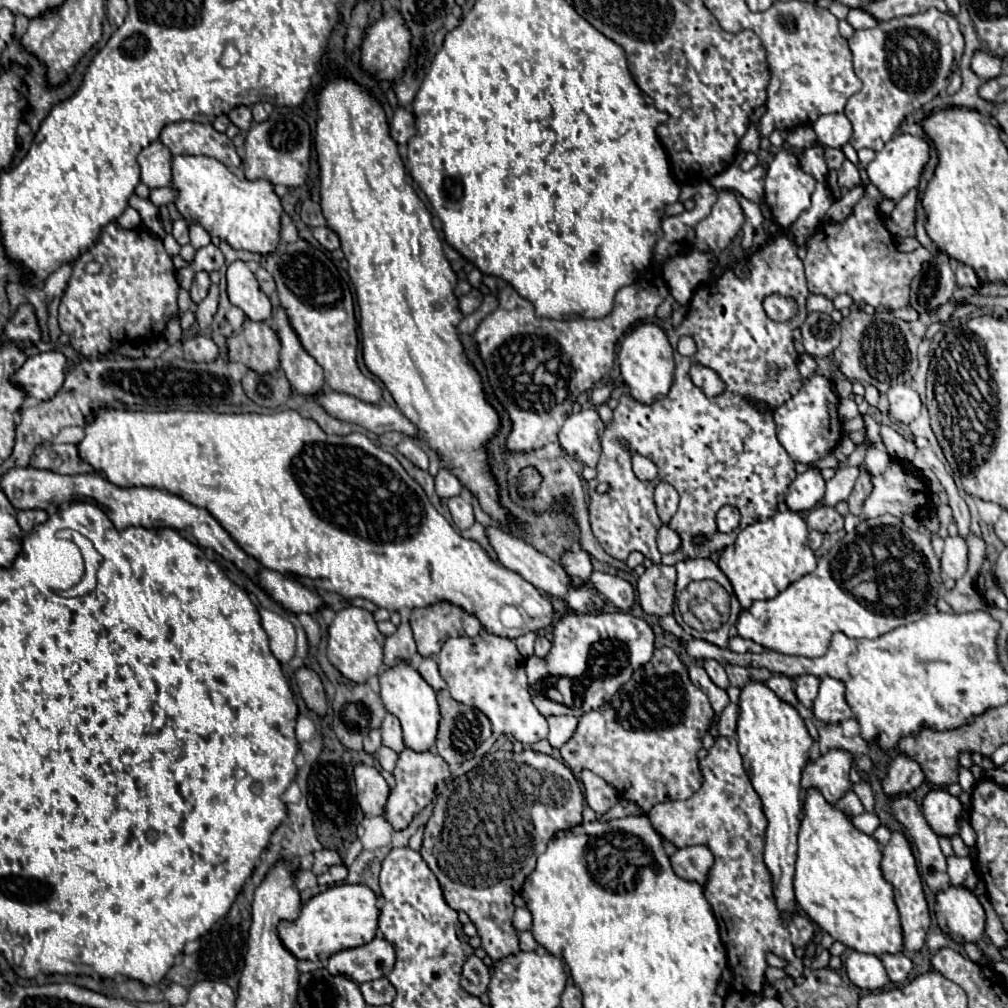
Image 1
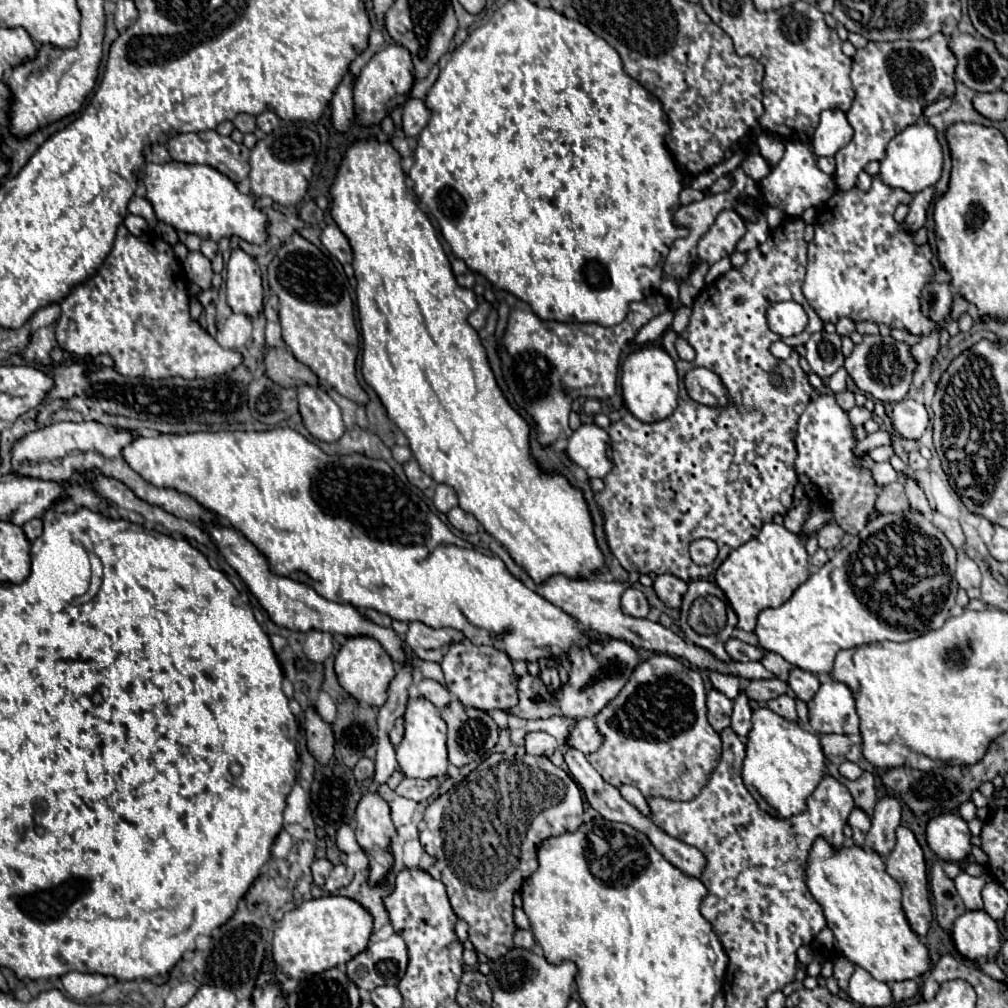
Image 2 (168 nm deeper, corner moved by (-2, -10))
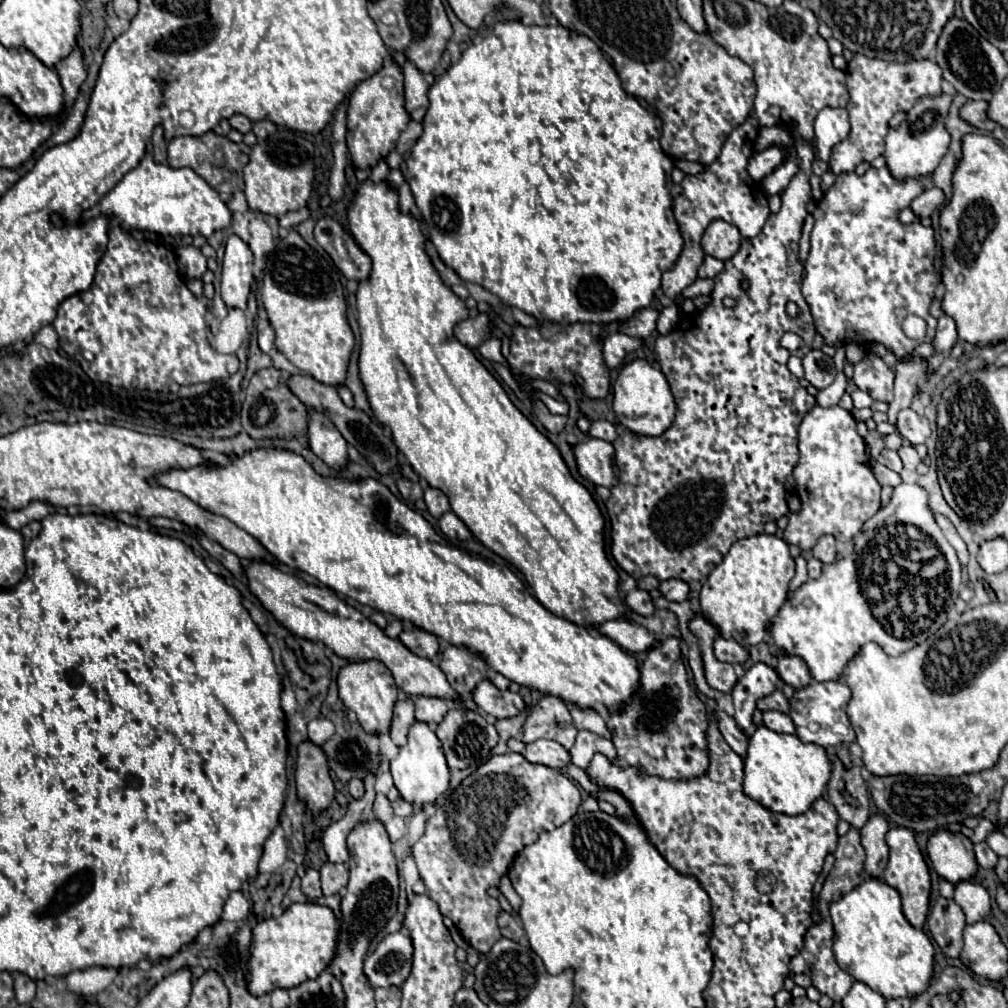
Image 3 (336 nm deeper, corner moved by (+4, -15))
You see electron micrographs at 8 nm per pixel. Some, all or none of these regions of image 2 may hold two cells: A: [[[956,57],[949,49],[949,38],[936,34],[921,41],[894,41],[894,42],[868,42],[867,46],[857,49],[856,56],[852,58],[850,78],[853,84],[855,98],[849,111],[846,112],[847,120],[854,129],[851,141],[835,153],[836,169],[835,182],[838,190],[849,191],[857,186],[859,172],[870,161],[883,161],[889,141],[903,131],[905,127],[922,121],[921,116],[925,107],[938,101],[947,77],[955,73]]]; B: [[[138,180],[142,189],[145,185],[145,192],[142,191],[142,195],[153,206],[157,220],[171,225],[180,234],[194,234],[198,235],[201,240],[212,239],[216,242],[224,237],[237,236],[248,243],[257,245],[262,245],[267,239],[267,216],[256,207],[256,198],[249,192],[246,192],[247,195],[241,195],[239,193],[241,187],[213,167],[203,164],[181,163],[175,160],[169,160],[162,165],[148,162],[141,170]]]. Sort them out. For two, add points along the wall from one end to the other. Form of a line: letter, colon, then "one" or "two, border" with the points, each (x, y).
A: one
B: one

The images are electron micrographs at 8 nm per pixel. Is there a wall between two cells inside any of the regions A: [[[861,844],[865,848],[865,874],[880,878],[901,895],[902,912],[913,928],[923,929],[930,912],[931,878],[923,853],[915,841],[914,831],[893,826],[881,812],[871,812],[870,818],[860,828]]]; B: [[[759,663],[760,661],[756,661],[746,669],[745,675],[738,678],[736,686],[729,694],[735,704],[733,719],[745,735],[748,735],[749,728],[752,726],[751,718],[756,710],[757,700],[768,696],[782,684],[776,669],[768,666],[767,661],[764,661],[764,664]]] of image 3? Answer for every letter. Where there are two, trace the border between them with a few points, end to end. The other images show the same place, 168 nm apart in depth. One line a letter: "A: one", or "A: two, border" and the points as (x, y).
A: two, border (892, 825), (885, 835), (888, 857), (882, 872), (882, 878)
B: one

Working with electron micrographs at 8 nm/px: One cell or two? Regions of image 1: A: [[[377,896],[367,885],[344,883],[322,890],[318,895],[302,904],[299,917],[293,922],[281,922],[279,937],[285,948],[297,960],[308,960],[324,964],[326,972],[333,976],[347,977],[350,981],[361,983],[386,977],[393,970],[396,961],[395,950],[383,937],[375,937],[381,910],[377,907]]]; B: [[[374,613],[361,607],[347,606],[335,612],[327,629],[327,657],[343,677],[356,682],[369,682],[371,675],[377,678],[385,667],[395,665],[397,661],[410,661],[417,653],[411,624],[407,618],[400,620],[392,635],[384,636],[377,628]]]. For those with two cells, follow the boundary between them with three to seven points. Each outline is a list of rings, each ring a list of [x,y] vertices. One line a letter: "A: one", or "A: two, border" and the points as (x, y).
A: two, border (375, 938), (365, 944), (335, 952), (324, 965)
B: two, border (385, 636), (383, 641), (383, 664), (385, 666)

